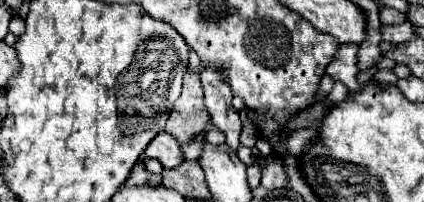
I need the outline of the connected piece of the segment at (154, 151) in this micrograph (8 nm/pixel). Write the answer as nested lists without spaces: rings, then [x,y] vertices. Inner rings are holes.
[[[168,132],[156,134],[156,138],[146,146],[144,156],[156,158],[164,168],[176,168],[178,164],[186,162],[182,148],[180,148],[180,142]]]

